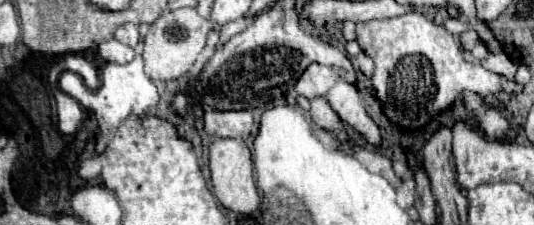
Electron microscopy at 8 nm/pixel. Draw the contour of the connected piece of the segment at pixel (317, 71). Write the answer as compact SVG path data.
M312 63L312 65L302 73L302 77L298 79L298 83L296 83L294 89L296 89L298 95L304 95L306 99L324 97L338 79L340 79L338 73L334 73L330 67Z

